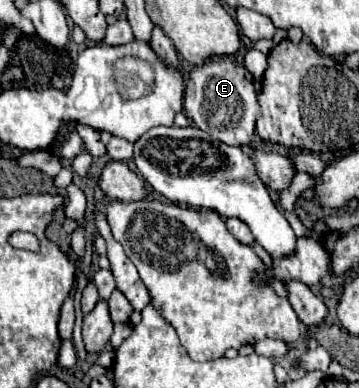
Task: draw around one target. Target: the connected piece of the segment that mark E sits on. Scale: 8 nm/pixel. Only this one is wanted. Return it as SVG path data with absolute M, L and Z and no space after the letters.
M213 57L203 65L197 65L189 71L185 83L185 115L193 125L217 141L227 145L245 147L251 143L255 133L255 121L259 117L257 95L253 89L253 75L239 65L233 57Z

